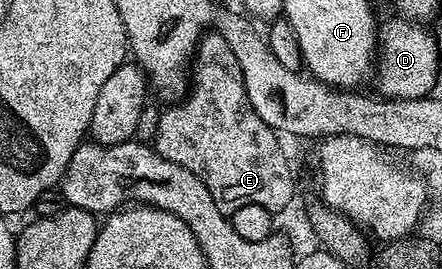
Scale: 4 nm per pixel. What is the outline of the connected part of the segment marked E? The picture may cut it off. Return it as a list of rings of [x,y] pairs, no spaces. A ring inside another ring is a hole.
[[[206,33],[197,44],[195,61],[191,66],[192,90],[194,86],[193,94],[191,90],[191,92],[184,95],[183,100],[170,105],[173,106],[170,110],[168,108],[162,109],[159,116],[158,131],[155,132],[152,145],[155,147],[157,153],[162,154],[167,160],[171,160],[175,164],[187,168],[187,172],[195,172],[195,176],[199,176],[199,180],[203,180],[203,184],[207,184],[207,192],[211,192],[211,200],[215,200],[215,204],[219,207],[222,214],[232,216],[239,208],[243,208],[243,204],[259,204],[263,208],[276,212],[285,208],[287,204],[290,204],[295,195],[295,189],[293,189],[293,170],[289,167],[289,162],[285,159],[284,152],[281,151],[282,139],[279,137],[277,131],[269,127],[268,121],[262,115],[261,118],[257,115],[258,107],[247,96],[247,88],[243,80],[243,68],[239,68],[239,60],[231,48],[228,37],[224,33],[221,33],[222,35],[213,33]]]

